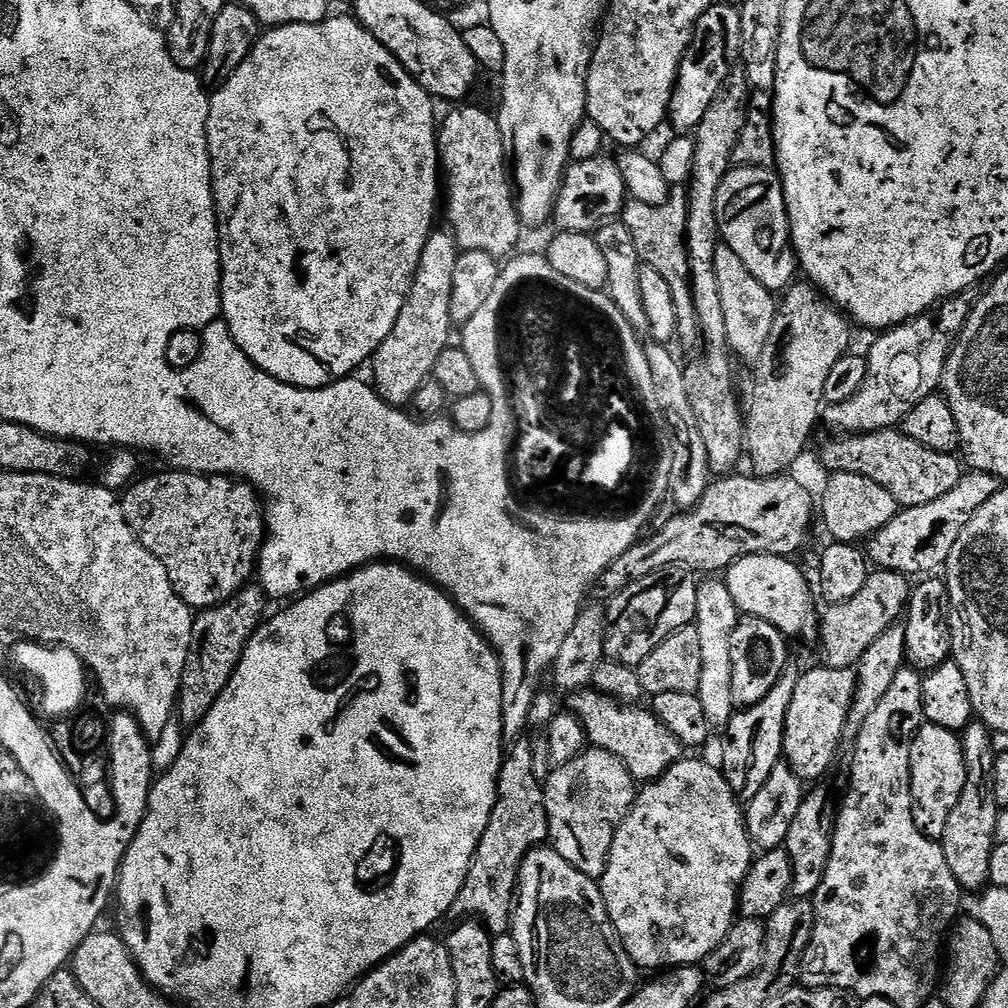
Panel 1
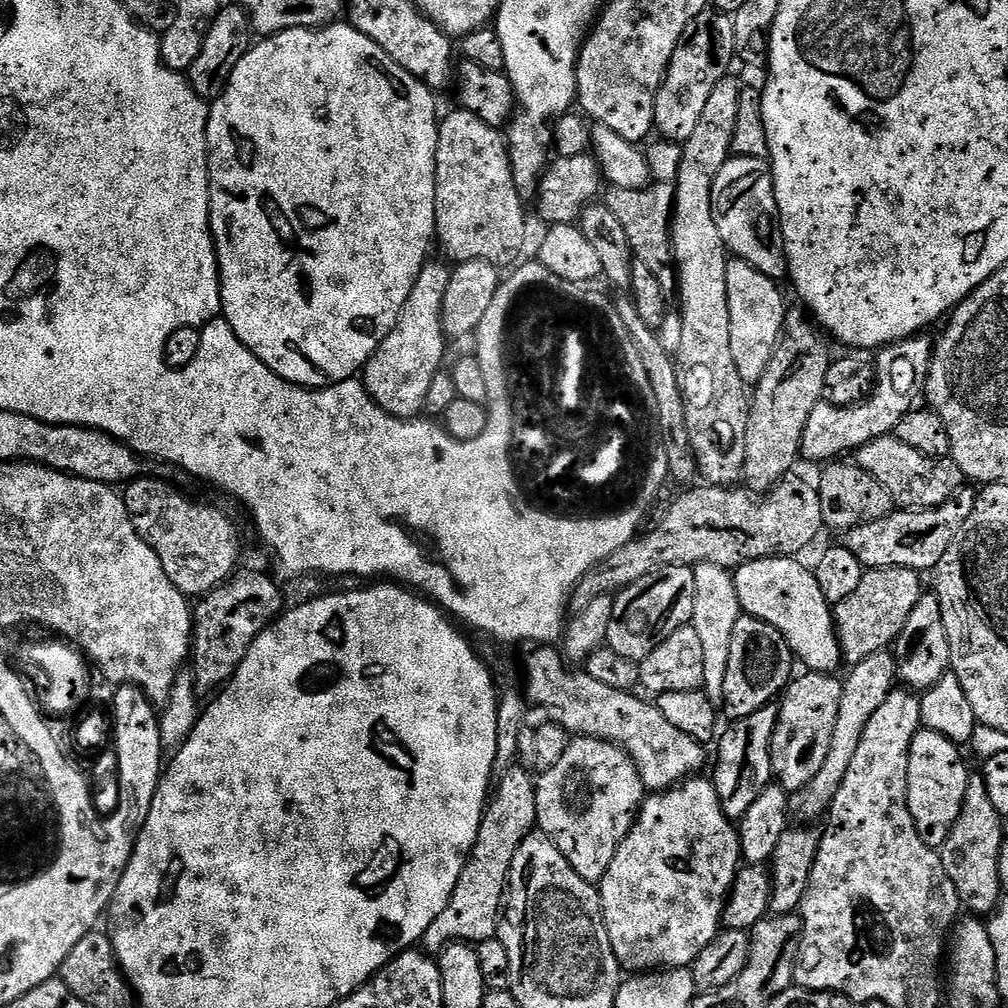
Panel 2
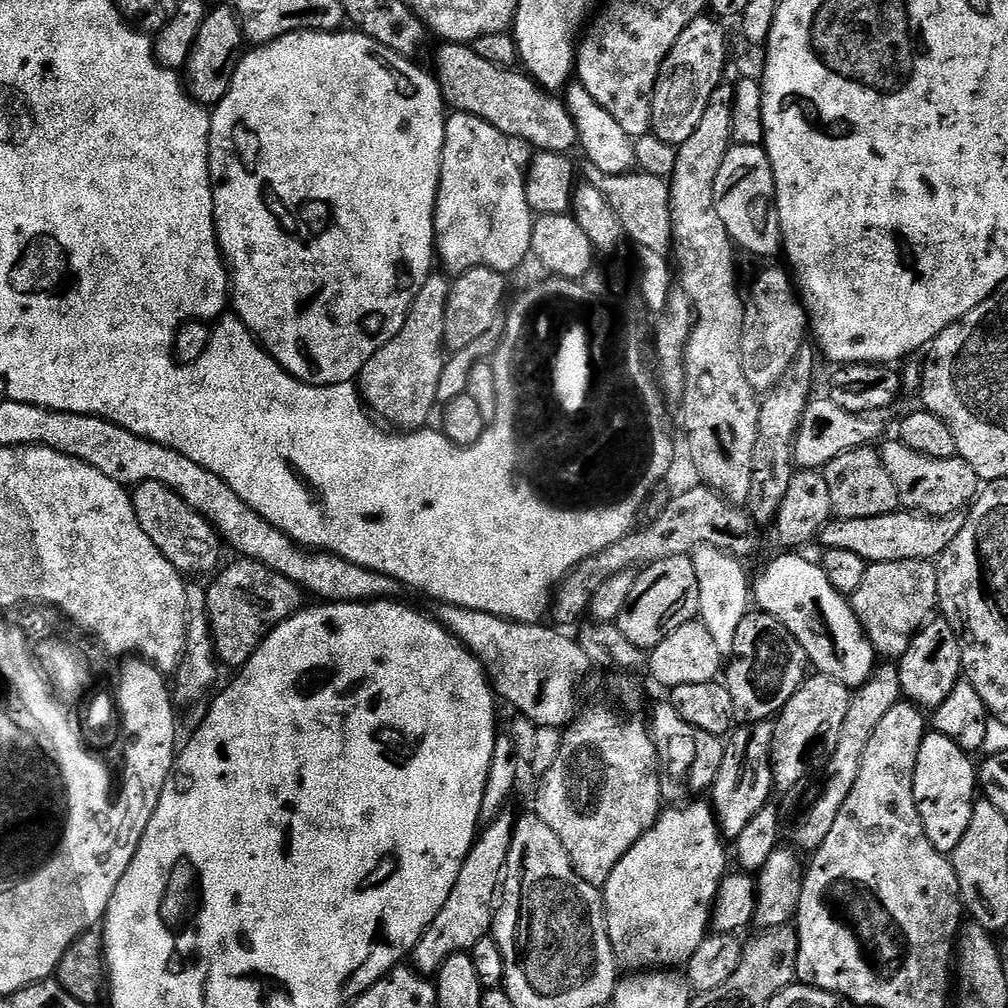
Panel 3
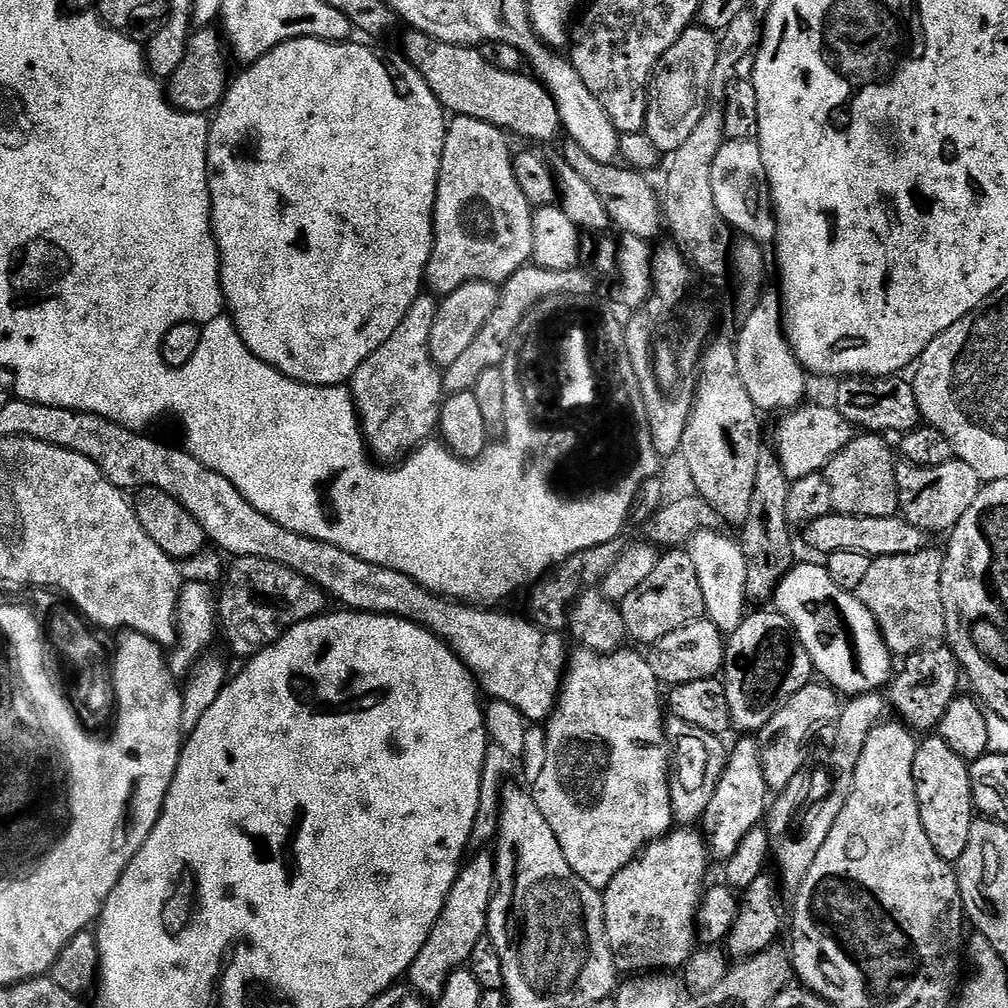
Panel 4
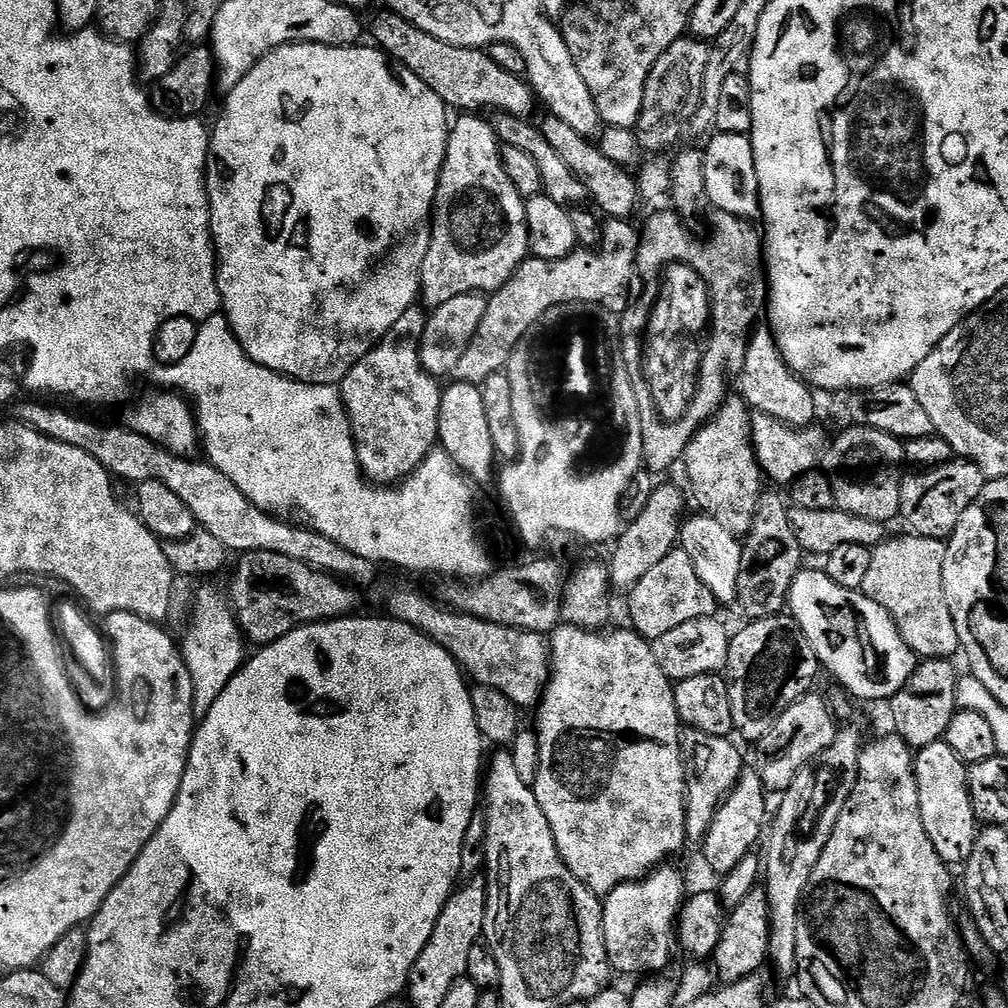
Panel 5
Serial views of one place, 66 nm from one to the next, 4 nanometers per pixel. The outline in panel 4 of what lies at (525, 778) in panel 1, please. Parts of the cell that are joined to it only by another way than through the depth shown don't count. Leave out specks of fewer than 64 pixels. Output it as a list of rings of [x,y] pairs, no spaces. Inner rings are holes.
[[[488,850],[477,851],[473,856],[476,857],[461,867],[446,898],[446,906],[442,914],[438,914],[438,922],[434,922],[434,930],[430,930],[430,938],[426,938],[426,946],[418,950],[418,958],[414,958],[406,977],[410,987],[428,1002],[439,1000],[450,974],[467,965],[474,945],[488,931],[488,911],[496,889],[496,862]]]

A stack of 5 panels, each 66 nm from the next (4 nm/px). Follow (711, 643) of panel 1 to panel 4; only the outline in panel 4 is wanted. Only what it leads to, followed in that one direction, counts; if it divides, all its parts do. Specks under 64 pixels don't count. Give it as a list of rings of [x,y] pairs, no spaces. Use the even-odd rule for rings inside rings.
[[[702,528],[699,532],[692,535],[692,539],[688,541],[686,550],[690,554],[690,562],[694,562],[694,570],[698,570],[698,583],[702,586],[702,598],[704,599],[704,610],[707,619],[714,622],[714,626],[718,626],[718,630],[725,634],[731,634],[738,630],[738,626],[744,621],[746,615],[746,558],[744,552],[740,549],[739,543],[735,539],[732,540],[728,536],[723,536],[720,530],[711,528]]]

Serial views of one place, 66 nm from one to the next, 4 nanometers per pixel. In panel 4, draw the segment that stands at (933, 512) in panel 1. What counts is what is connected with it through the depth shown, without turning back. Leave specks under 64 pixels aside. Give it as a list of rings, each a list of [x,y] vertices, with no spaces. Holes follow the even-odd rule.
[[[832,511],[822,518],[818,518],[812,524],[803,529],[804,540],[816,552],[821,552],[821,557],[828,557],[835,552],[850,550],[854,554],[866,554],[870,558],[877,556],[897,556],[898,554],[914,554],[921,552],[926,546],[926,534],[918,526],[914,526],[903,515],[887,516],[886,518],[866,518],[865,516],[855,516],[854,514],[842,514]]]

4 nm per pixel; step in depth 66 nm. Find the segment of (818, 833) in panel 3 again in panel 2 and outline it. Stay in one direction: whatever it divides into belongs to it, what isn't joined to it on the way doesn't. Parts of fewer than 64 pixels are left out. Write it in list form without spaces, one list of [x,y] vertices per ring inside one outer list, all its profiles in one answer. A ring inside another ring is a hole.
[[[885,650],[870,654],[870,658],[862,658],[862,662],[851,665],[852,673],[843,677],[844,693],[842,706],[838,706],[838,722],[834,722],[834,738],[830,742],[830,754],[826,754],[826,762],[822,762],[822,770],[814,777],[814,782],[800,792],[791,793],[790,812],[800,822],[816,822],[831,809],[834,798],[846,778],[846,770],[850,770],[850,762],[858,751],[858,742],[862,742],[862,730],[866,730],[866,722],[874,718],[878,706],[886,702],[898,684],[898,660],[891,651]]]

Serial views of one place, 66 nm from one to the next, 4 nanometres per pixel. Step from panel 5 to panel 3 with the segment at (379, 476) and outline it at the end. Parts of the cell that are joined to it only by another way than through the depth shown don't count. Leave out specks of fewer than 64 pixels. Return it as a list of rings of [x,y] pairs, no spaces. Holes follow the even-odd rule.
[[[447,275],[429,276],[414,298],[402,330],[398,330],[398,334],[394,334],[394,338],[390,338],[386,346],[373,354],[359,374],[358,387],[365,405],[377,417],[380,415],[379,419],[393,429],[423,429],[427,425],[424,423],[431,418],[432,411],[435,408],[437,411],[438,381],[442,378],[446,359],[446,302],[450,298],[451,289]]]

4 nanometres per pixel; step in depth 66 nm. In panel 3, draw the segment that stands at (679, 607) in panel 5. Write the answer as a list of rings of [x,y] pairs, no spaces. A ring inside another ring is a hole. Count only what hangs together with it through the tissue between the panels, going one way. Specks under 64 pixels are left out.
[[[691,555],[675,556],[649,564],[637,575],[634,590],[630,590],[630,598],[626,598],[626,606],[622,606],[614,623],[627,641],[642,650],[651,650],[662,638],[674,634],[678,626],[697,619],[699,610],[698,574],[694,574]]]

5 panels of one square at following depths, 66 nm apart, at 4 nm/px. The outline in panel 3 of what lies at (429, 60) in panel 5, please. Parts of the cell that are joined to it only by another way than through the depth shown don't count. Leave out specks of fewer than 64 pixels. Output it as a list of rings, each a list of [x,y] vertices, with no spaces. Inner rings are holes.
[[[444,42],[439,46],[434,75],[444,103],[452,112],[474,114],[474,118],[490,122],[490,126],[494,126],[494,130],[503,136],[513,141],[525,140],[533,144],[533,149],[542,152],[568,154],[572,147],[577,147],[578,130],[574,126],[574,118],[559,95],[541,88],[523,71],[499,68],[478,58],[475,50],[467,44]]]

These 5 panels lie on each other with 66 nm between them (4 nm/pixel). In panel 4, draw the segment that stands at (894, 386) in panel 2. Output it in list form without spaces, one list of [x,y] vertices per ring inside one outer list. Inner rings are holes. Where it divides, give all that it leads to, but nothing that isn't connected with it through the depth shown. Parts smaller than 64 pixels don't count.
[[[805,403],[789,411],[776,428],[776,445],[774,451],[782,462],[782,470],[788,481],[801,480],[815,472],[823,472],[828,463],[837,456],[854,435],[854,425],[835,406],[828,408],[824,404]],[[785,419],[785,420],[784,420]]]

